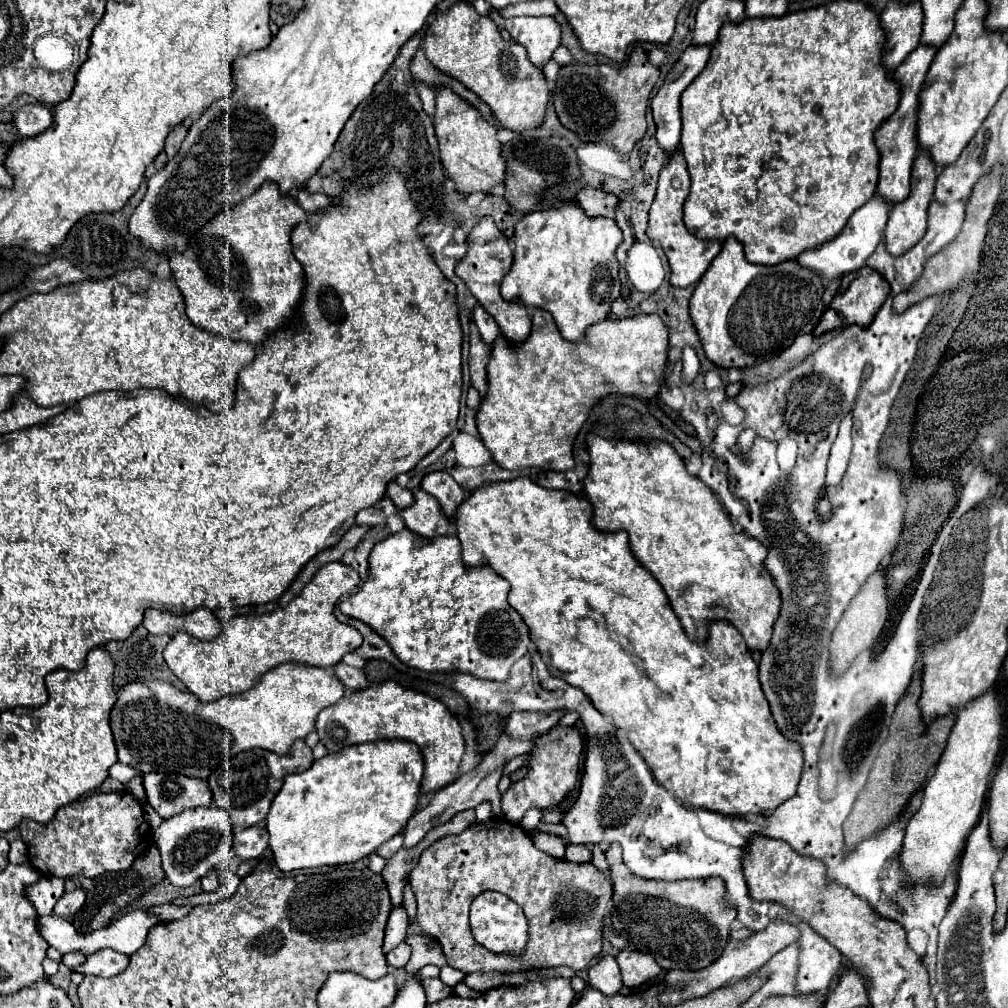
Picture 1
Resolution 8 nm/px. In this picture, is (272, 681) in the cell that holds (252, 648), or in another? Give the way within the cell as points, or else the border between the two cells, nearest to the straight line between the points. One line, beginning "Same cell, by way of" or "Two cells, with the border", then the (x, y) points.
Two cells, with the border (234, 694), (241, 694), (241, 692), (250, 690), (261, 681), (261, 678), (269, 670), (277, 666), (287, 662), (308, 664)

